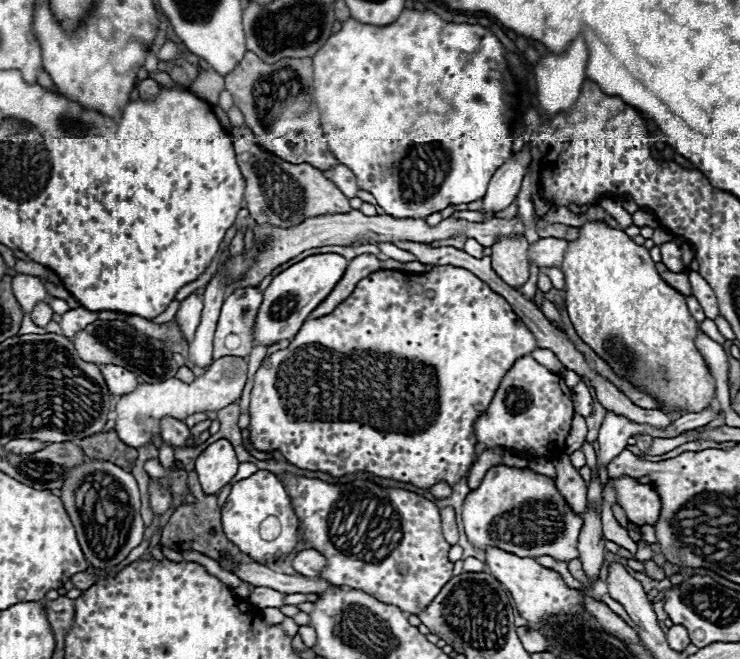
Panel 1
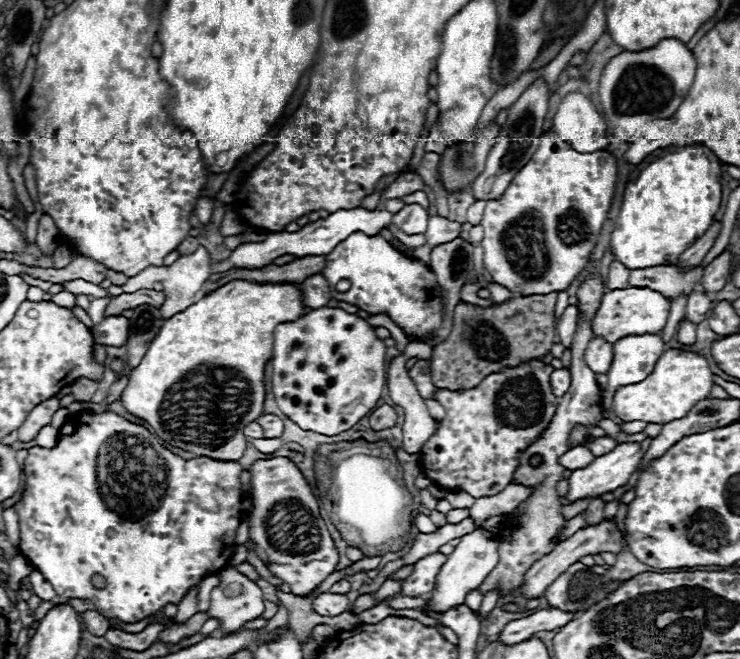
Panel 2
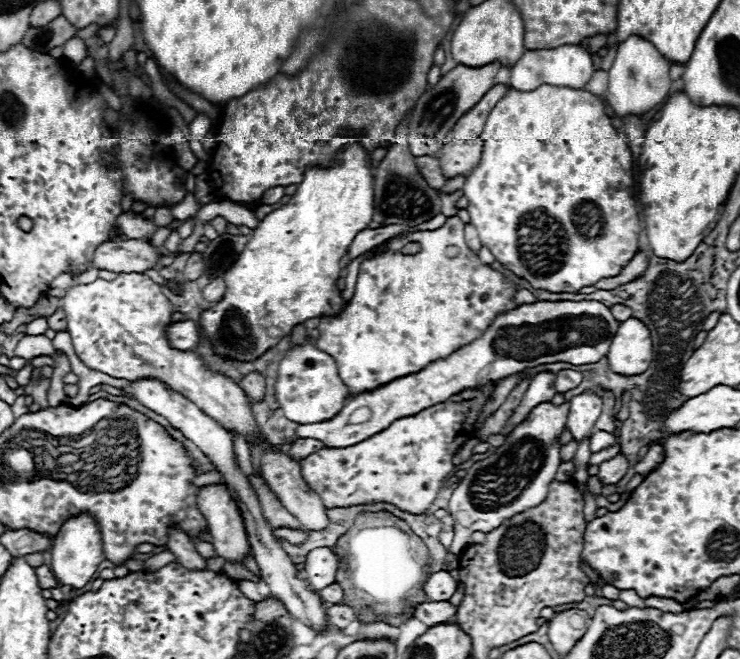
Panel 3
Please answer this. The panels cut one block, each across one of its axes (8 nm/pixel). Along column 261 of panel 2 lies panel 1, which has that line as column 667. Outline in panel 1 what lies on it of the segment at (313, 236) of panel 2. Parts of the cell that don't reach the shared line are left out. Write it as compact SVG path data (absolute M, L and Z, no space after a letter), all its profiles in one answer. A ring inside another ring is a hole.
M664 242L660 244L662 250L662 262L672 270L672 272L684 272L686 266L682 264L682 252L676 242Z

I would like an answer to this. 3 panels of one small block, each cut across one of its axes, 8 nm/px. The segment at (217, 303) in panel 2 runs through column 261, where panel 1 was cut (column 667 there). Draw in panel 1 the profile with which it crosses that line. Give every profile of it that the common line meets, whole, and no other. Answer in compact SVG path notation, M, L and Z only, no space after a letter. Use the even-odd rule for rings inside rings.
M588 222L580 226L580 240L570 242L562 270L566 276L566 308L576 334L608 362L620 378L648 392L666 414L700 412L712 406L716 398L716 380L694 346L698 322L688 312L684 296L660 278L644 246L634 244L622 230L608 228L600 222Z

